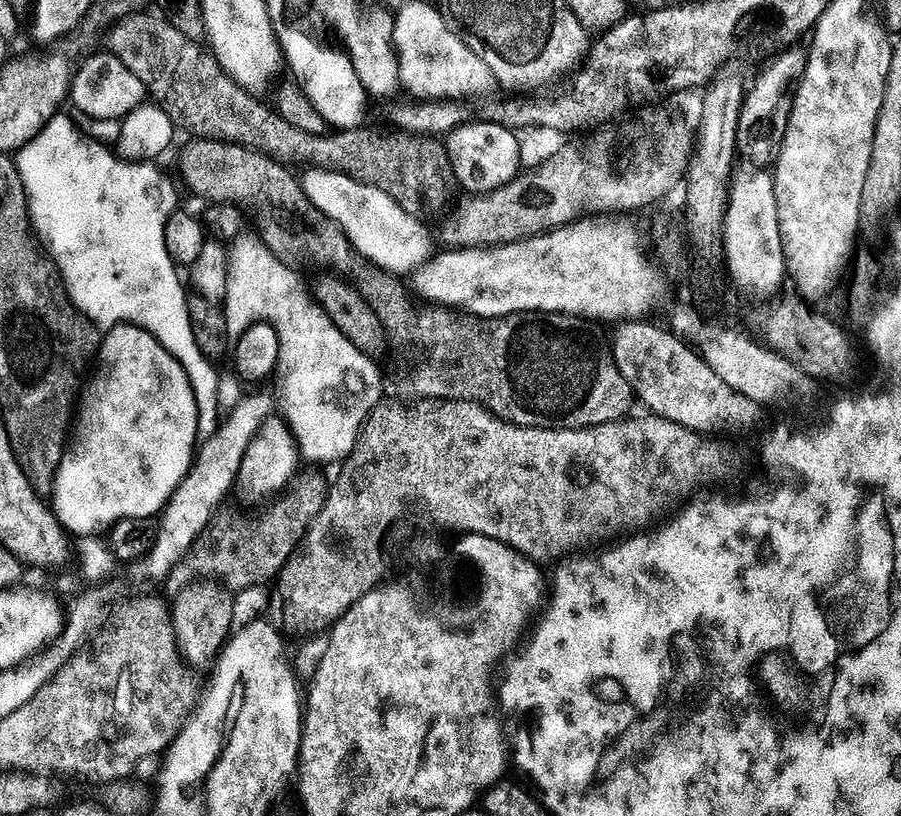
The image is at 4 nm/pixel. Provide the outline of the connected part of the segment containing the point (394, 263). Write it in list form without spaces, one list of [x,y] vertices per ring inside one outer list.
[[[328,172],[326,174],[324,182],[328,186],[307,185],[305,187],[308,200],[339,225],[343,232],[347,234],[348,241],[351,242],[361,259],[370,260],[382,269],[383,273],[399,276],[407,276],[408,273],[411,275],[433,259],[436,249],[434,250],[434,242],[427,229],[429,227],[423,221],[406,214],[388,194],[376,187],[365,189],[356,186],[353,187],[354,190],[342,190],[345,186],[348,186],[347,181],[342,179],[339,173]]]

